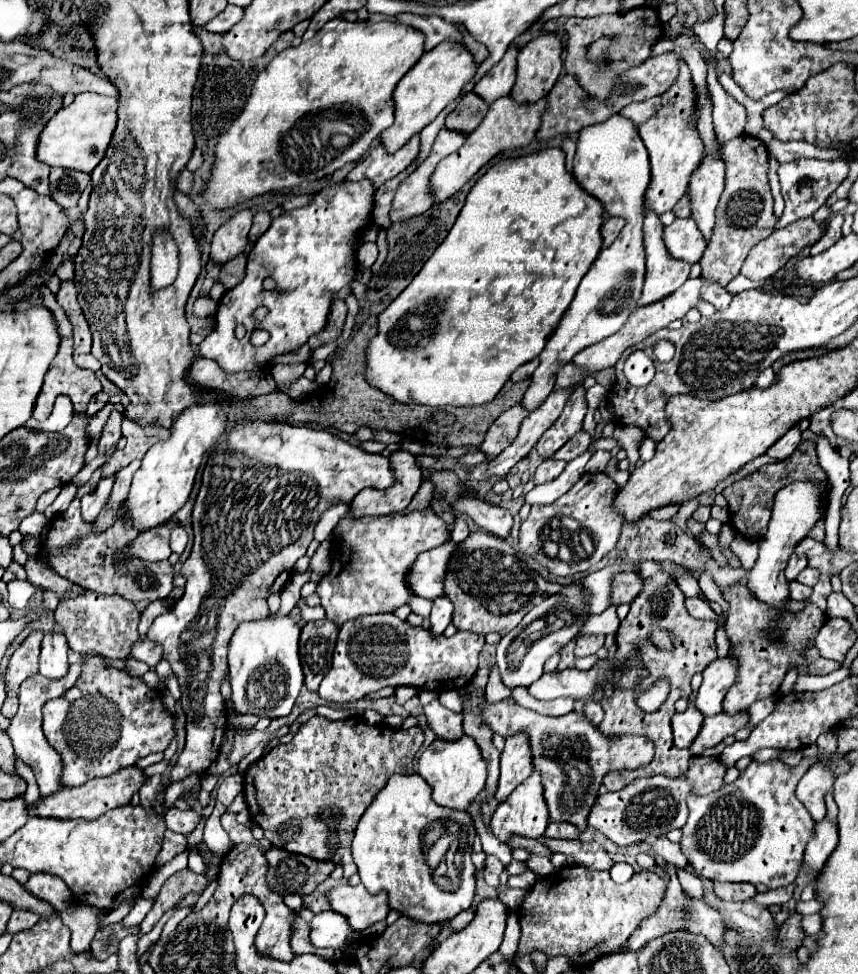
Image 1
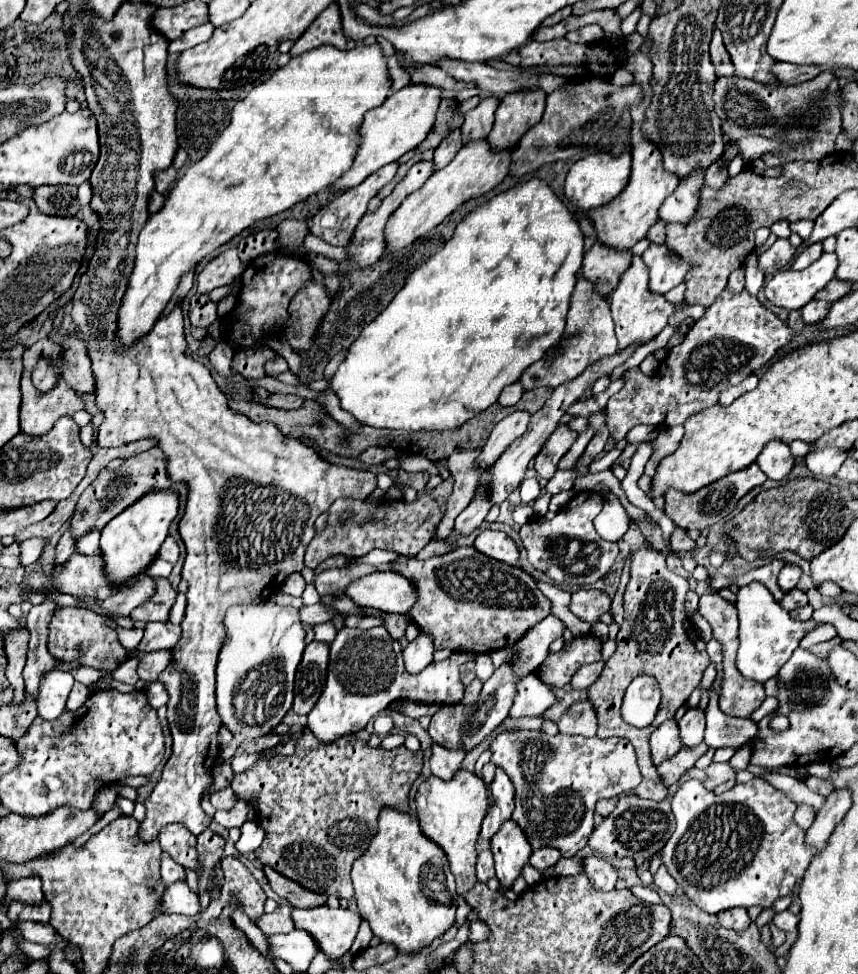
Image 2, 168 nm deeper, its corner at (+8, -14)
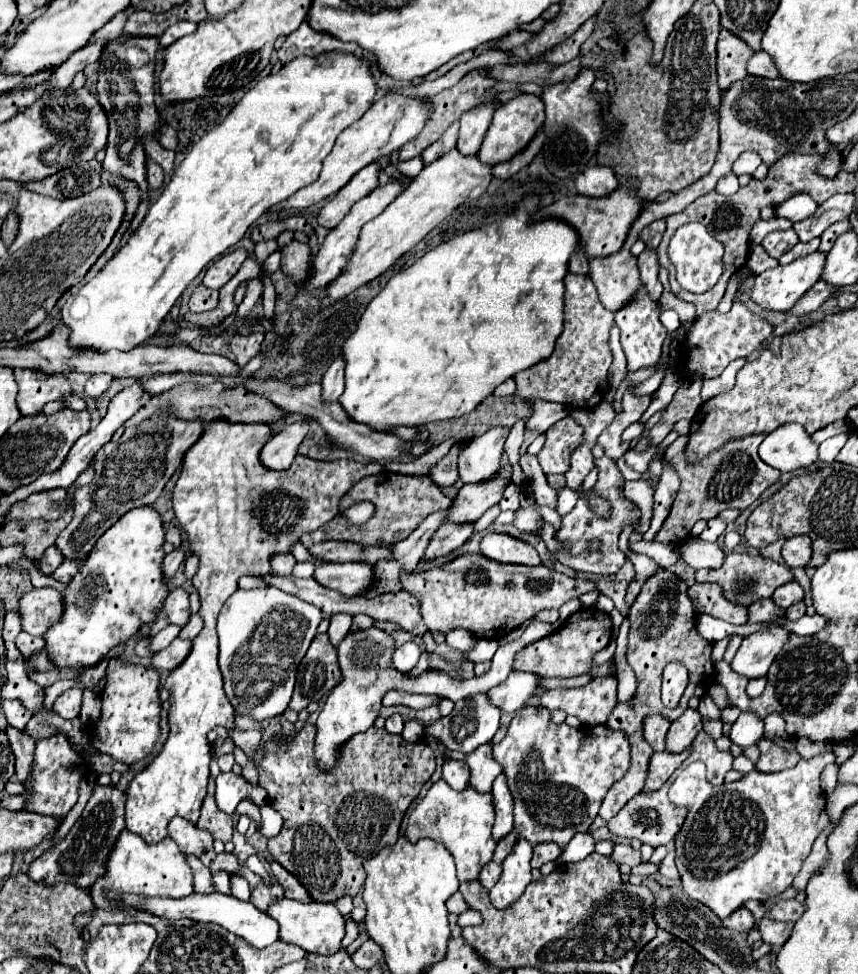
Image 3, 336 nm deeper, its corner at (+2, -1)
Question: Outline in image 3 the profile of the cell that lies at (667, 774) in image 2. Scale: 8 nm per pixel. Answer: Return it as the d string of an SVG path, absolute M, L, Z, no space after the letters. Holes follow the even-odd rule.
M684 750L682 754L666 754L666 752L654 752L650 762L648 762L648 772L646 772L646 782L642 792L654 792L658 790L670 776L672 772L688 758L690 750Z

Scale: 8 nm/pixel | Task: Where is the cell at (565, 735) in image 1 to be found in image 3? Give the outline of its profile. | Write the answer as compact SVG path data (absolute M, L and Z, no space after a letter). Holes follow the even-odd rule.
M526 706L512 718L504 740L492 746L492 756L502 766L514 796L514 830L530 844L554 842L560 850L566 848L574 834L590 828L606 792L630 768L630 744L622 732L614 732L608 726L572 728L568 724L554 724L550 712L540 706Z

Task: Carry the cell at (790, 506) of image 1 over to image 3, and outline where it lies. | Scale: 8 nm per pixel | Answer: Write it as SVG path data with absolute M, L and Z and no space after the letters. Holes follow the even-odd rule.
M772 626L768 630L744 638L740 650L730 662L730 668L748 680L766 676L770 664L778 656L778 650L782 650L782 642L786 642L786 638L788 632L780 626Z

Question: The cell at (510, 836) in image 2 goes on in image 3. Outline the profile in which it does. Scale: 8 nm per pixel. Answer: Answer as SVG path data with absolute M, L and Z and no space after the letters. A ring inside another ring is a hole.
M518 838L518 846L514 846L512 854L502 862L502 876L496 882L496 886L490 890L490 902L498 910L506 910L506 906L512 906L520 894L530 884L530 858L532 858L532 846Z

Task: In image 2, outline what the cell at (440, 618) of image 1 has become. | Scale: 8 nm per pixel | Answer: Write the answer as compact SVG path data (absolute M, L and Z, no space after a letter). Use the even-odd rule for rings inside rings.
M420 633L410 645L404 649L404 665L410 673L420 673L434 657L434 637L430 633Z

